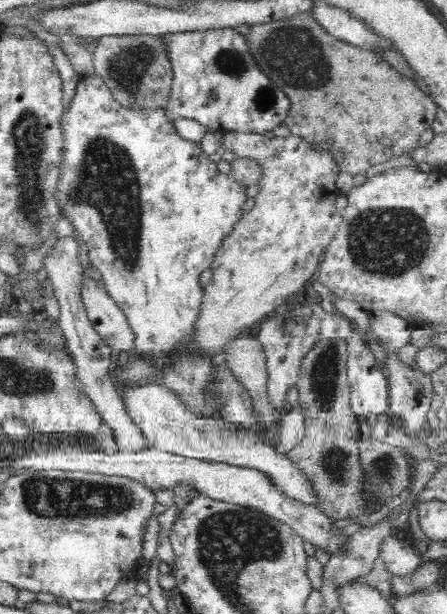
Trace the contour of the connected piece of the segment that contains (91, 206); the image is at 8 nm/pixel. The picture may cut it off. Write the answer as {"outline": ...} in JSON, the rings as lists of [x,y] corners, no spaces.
{"outline":[[[98,76],[83,77],[79,80],[75,95],[69,107],[63,111],[62,128],[66,140],[66,153],[62,164],[62,177],[60,177],[56,195],[60,202],[62,217],[66,217],[74,226],[72,236],[78,243],[88,247],[91,264],[102,275],[102,282],[106,286],[108,296],[122,309],[127,321],[132,327],[136,337],[135,353],[139,354],[153,367],[153,379],[156,384],[172,390],[184,402],[184,406],[196,417],[224,421],[225,414],[221,411],[220,400],[212,392],[211,385],[216,384],[216,362],[221,355],[202,353],[202,347],[196,346],[195,337],[200,311],[202,310],[204,291],[200,286],[200,275],[213,265],[216,250],[224,238],[232,231],[233,225],[240,219],[242,207],[247,199],[246,186],[238,183],[231,174],[222,174],[217,164],[200,148],[200,144],[186,141],[178,135],[175,127],[168,121],[165,110],[160,109],[130,109],[120,105],[112,95],[108,86]]]}

